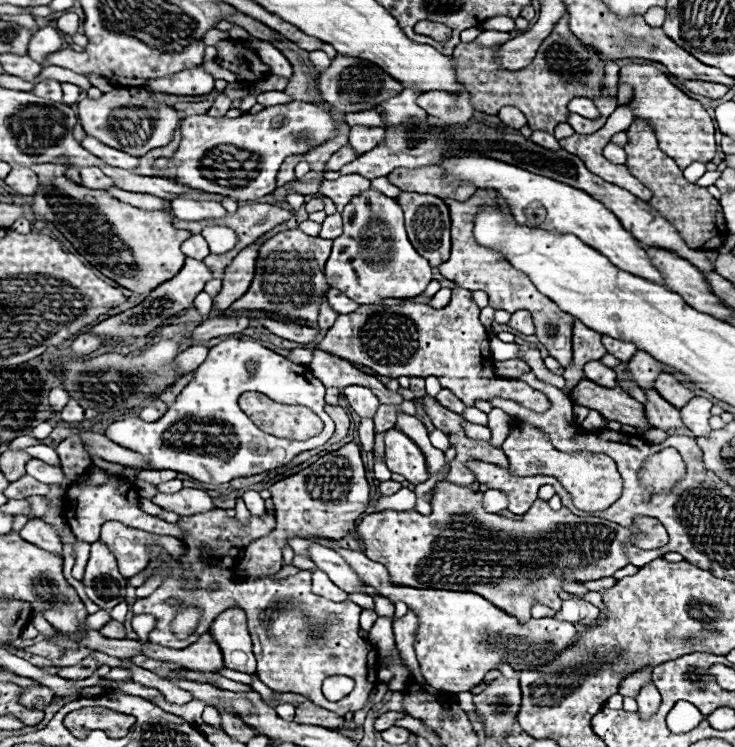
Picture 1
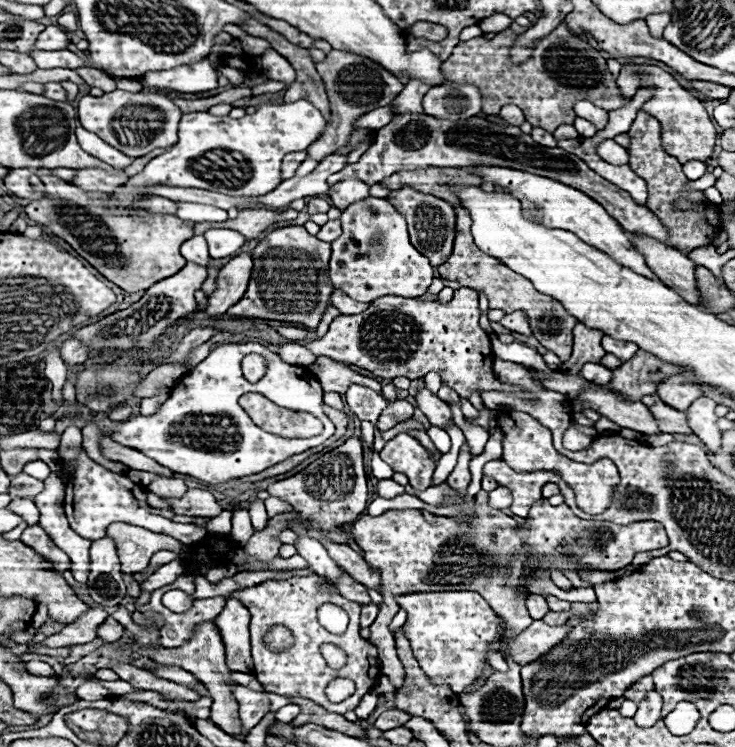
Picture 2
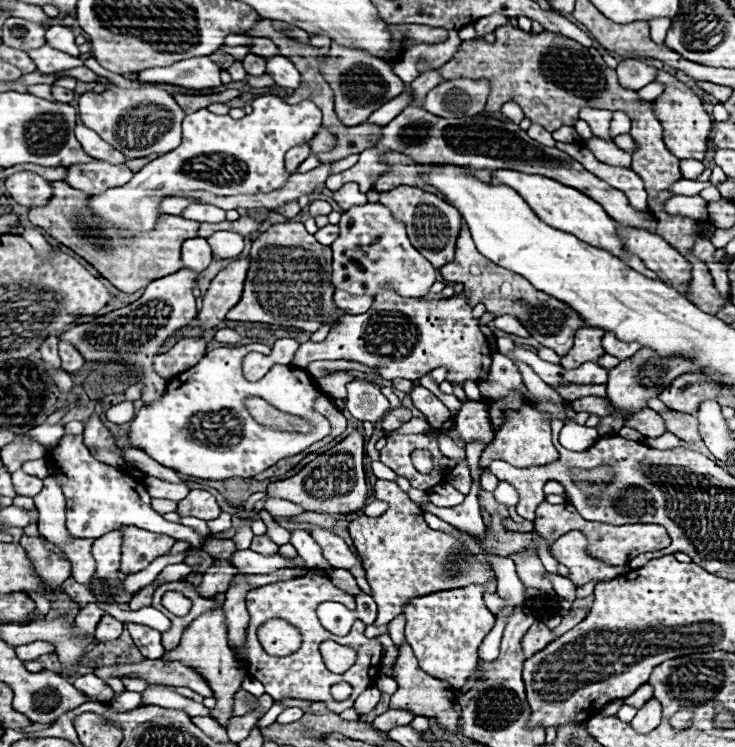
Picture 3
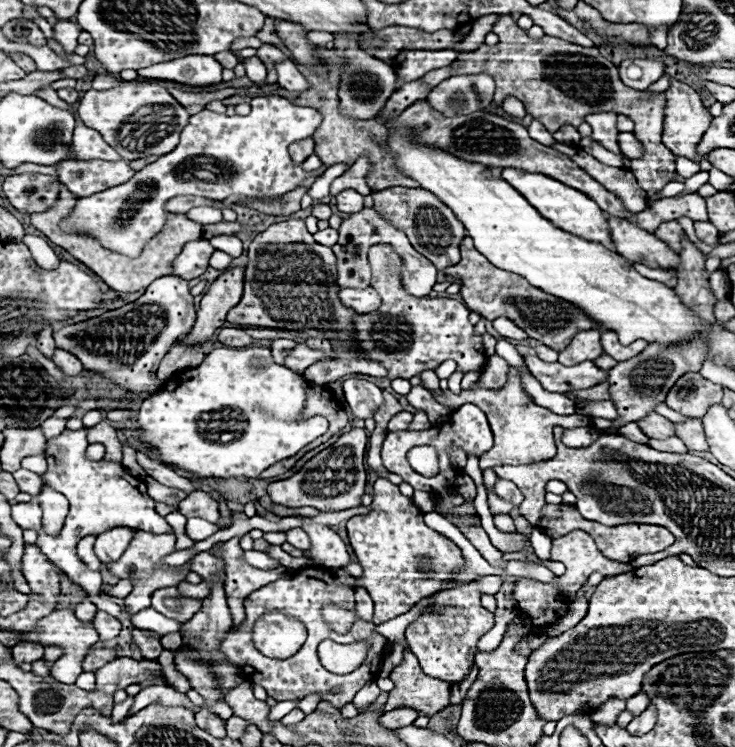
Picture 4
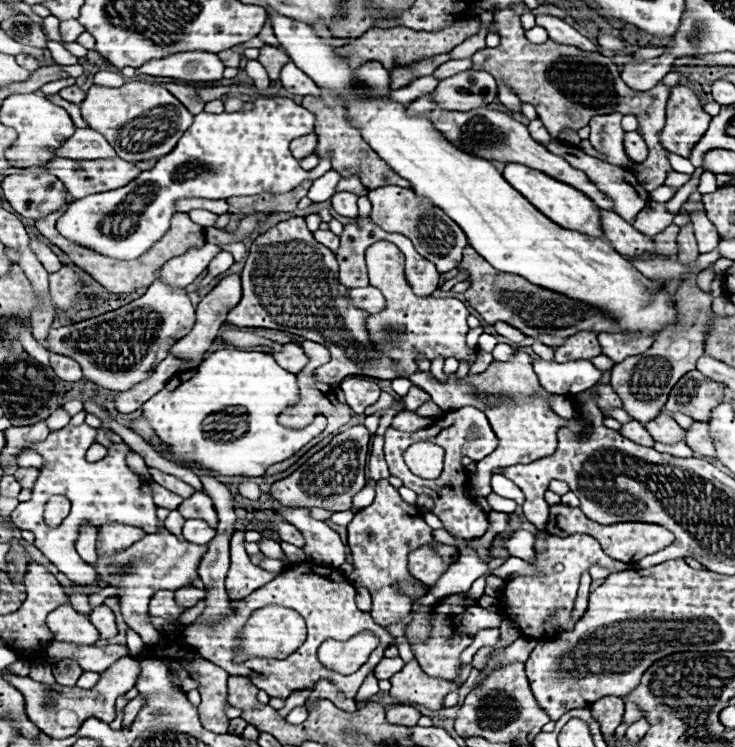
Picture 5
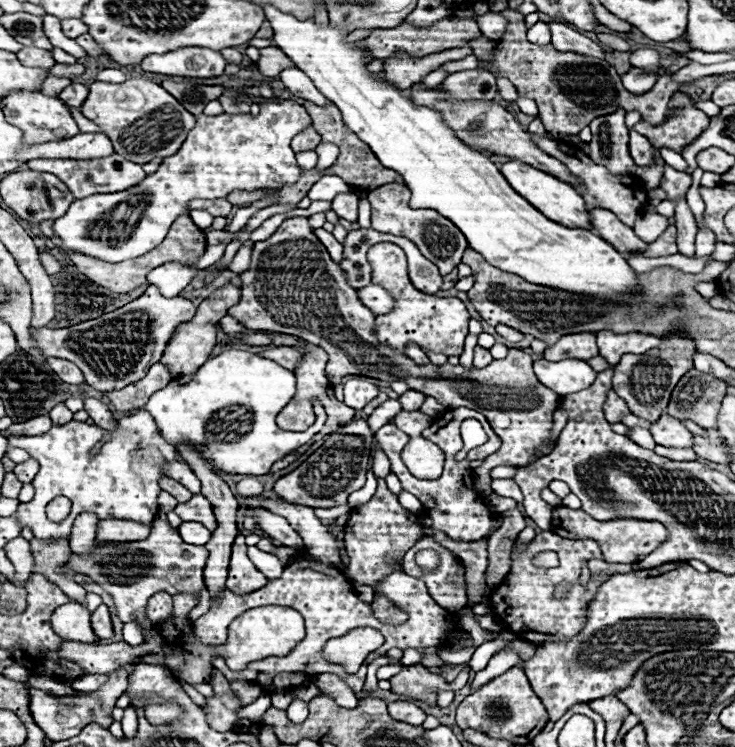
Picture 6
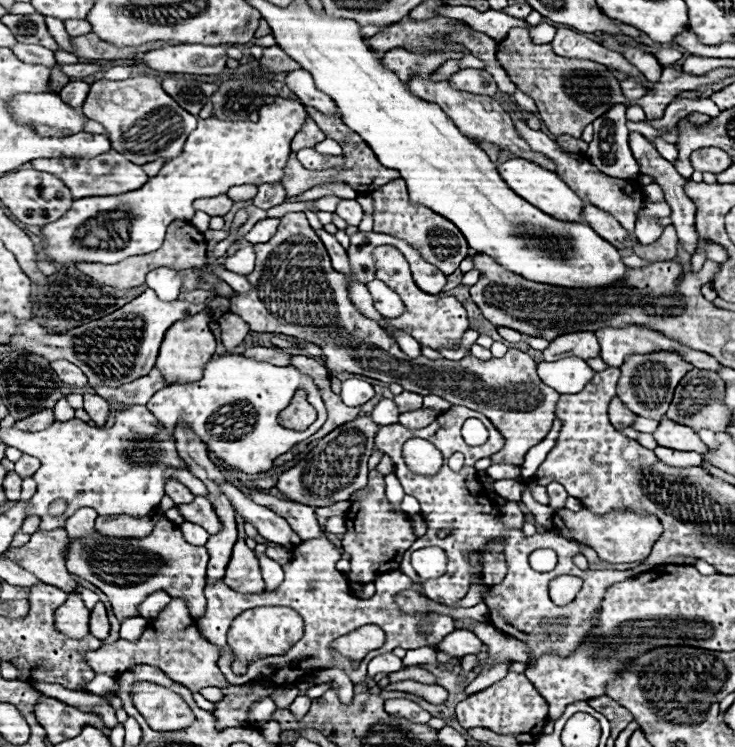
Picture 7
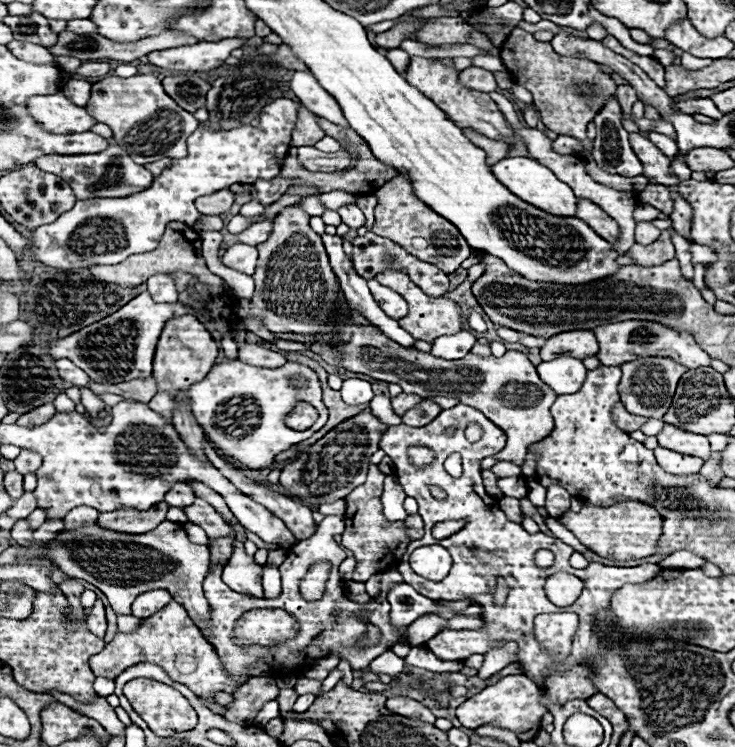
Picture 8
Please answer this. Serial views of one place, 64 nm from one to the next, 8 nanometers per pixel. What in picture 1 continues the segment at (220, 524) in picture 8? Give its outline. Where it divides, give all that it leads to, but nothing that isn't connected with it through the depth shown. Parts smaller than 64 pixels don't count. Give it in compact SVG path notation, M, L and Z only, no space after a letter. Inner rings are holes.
M182 488L180 492L174 494L156 494L152 502L164 510L186 516L214 508L212 498L204 490L196 490L196 488Z

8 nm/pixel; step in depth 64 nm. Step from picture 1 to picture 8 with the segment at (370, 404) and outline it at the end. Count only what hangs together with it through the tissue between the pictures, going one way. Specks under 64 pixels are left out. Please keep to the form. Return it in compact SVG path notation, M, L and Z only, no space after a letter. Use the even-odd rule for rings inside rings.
M358 378L344 380L344 384L340 388L340 394L342 394L342 400L350 406L364 404L364 402L370 402L374 398L370 382L364 382L364 380L358 380Z

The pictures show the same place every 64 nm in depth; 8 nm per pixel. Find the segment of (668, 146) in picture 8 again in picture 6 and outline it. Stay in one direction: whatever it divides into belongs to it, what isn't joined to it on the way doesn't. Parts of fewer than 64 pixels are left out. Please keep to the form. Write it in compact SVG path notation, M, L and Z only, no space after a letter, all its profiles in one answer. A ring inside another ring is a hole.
M660 148L660 152L662 152L662 158L666 160L666 164L670 164L674 170L682 170L682 172L686 172L686 170L688 170L686 160L682 160L682 156L680 156L678 152L668 150L668 148Z

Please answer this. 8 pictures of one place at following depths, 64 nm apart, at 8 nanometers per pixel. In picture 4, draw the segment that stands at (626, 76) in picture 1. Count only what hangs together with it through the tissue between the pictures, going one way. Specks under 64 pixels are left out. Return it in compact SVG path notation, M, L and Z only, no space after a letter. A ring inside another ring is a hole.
M670 78L670 88L666 90L666 120L664 120L666 148L670 148L670 152L674 152L676 156L694 160L694 156L698 156L698 144L702 142L702 136L710 126L710 120L712 114L702 106L700 94L694 92L688 84Z

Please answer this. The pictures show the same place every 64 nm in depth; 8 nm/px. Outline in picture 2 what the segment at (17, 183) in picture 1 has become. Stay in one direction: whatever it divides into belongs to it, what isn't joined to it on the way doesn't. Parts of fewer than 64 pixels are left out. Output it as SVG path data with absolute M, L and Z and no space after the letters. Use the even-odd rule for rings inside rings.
M16 168L10 170L10 174L4 178L4 184L8 190L18 196L18 198L28 198L28 200L38 200L44 196L44 184L40 178L28 170L28 168Z

